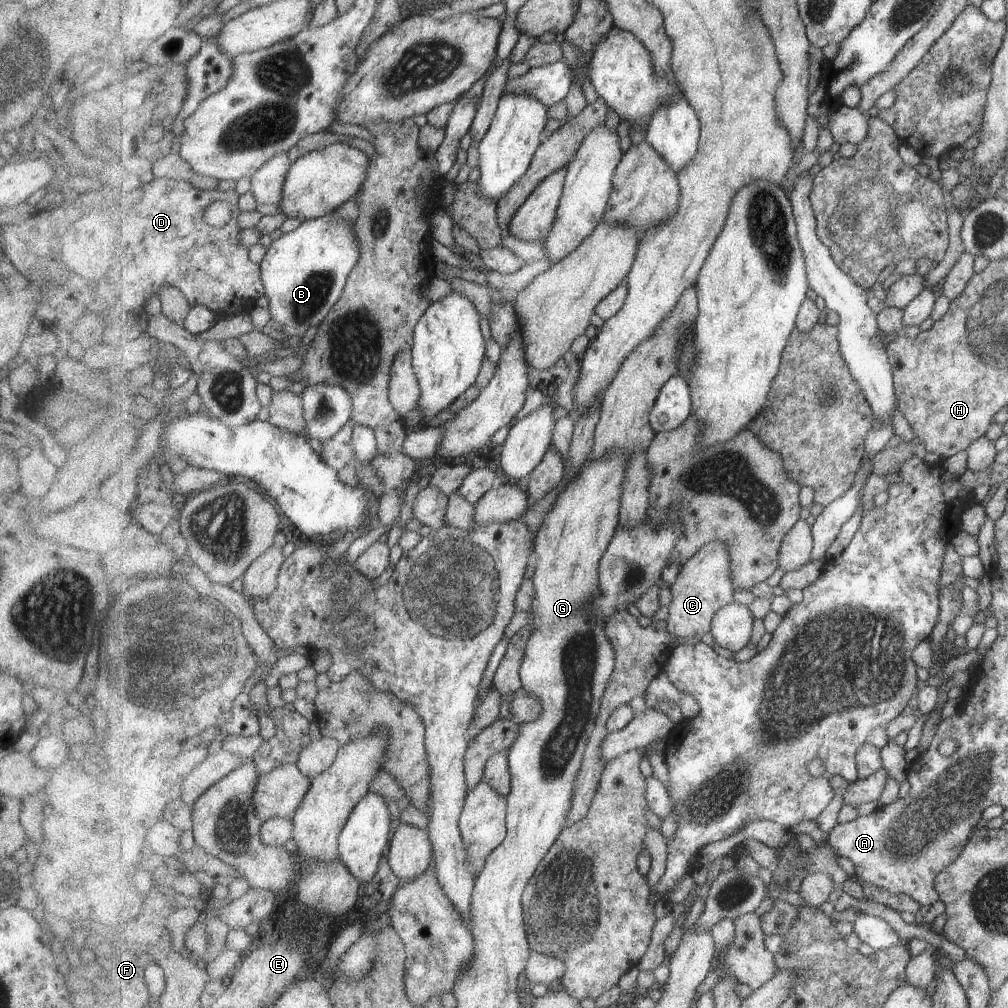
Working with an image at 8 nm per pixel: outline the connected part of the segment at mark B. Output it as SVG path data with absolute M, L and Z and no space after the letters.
M335 211L316 219L304 219L294 231L285 233L272 241L260 266L266 296L269 298L273 325L283 328L282 331L286 335L302 337L313 326L318 327L342 298L346 282L361 258L362 241L359 240L355 223L343 220Z

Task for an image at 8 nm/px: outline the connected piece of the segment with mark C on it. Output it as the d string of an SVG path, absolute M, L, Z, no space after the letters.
M710 542L701 547L681 568L670 587L671 602L666 619L668 630L677 638L710 632L714 616L728 604L735 603L734 578L731 577L731 554L725 542Z

